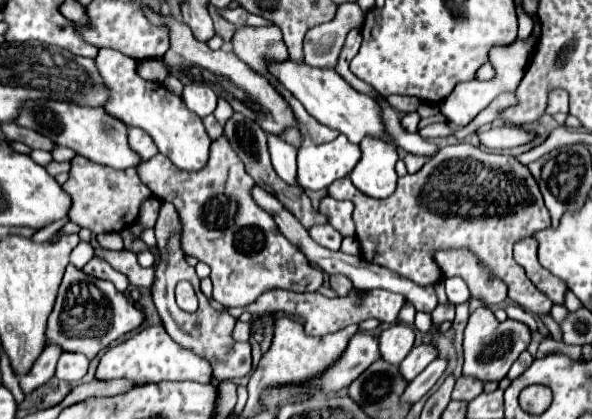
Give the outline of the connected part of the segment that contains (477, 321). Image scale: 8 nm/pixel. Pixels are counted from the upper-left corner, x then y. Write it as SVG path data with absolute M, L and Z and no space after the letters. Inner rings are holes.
M480 307L470 315L468 325L464 329L464 369L462 369L462 375L478 379L482 383L500 381L502 377L506 377L508 369L518 359L518 355L528 347L528 343L530 343L530 331L524 323L518 323L512 319L498 323L494 313L488 307Z

